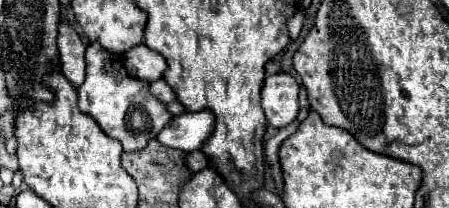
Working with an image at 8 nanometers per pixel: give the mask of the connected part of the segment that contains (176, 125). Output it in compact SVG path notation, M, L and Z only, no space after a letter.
M187 111L187 113L175 115L167 123L167 129L163 129L157 135L157 141L165 147L173 147L189 153L189 151L199 151L201 141L207 141L211 131L213 131L213 113Z

